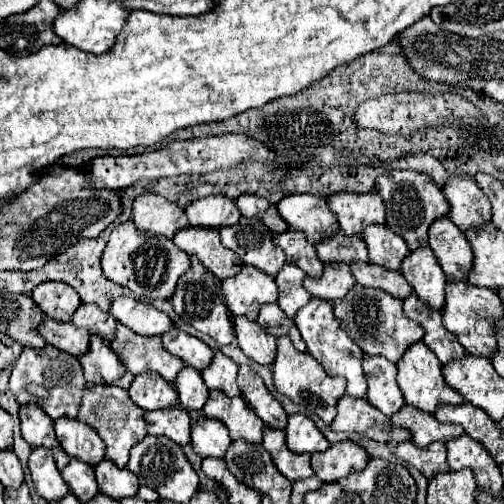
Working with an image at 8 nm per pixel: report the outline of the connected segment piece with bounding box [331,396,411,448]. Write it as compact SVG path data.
M343 396L337 402L337 416L331 428L335 432L357 432L391 448L411 440L409 430L393 426L391 420L377 412L367 400L353 400L351 396Z

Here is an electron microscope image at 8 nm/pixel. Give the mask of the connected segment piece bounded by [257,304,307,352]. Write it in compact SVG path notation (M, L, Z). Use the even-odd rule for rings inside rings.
M265 304L265 308L261 308L261 312L259 312L259 316L257 316L257 324L259 324L265 332L269 332L271 336L275 336L275 338L287 334L287 336L293 340L293 344L295 344L297 350L307 352L307 346L305 346L305 342L303 342L299 330L297 330L297 326L295 326L295 322L289 320L289 318L285 316L285 312L283 312L277 304L269 304L269 306Z

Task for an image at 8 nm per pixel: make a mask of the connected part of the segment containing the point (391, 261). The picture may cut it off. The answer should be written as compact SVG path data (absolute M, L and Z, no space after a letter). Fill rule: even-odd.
M369 226L363 232L363 240L369 248L369 260L389 270L401 270L401 262L409 256L409 248L401 236L387 226Z

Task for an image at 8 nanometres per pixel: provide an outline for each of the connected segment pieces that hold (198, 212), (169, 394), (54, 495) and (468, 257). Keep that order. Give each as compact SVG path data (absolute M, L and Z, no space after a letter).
M221 194L195 200L193 204L189 204L185 208L185 214L187 214L191 226L201 226L201 228L235 226L241 218L237 204Z
M145 372L135 376L129 388L129 396L143 410L167 410L179 404L177 390L161 380L157 372Z
M35 448L33 454L29 456L29 470L37 494L47 502L61 500L65 494L69 494L69 486L61 478L53 454L49 450Z
M449 218L431 224L429 248L435 252L447 282L469 278L469 272L473 270L473 250L465 234Z

